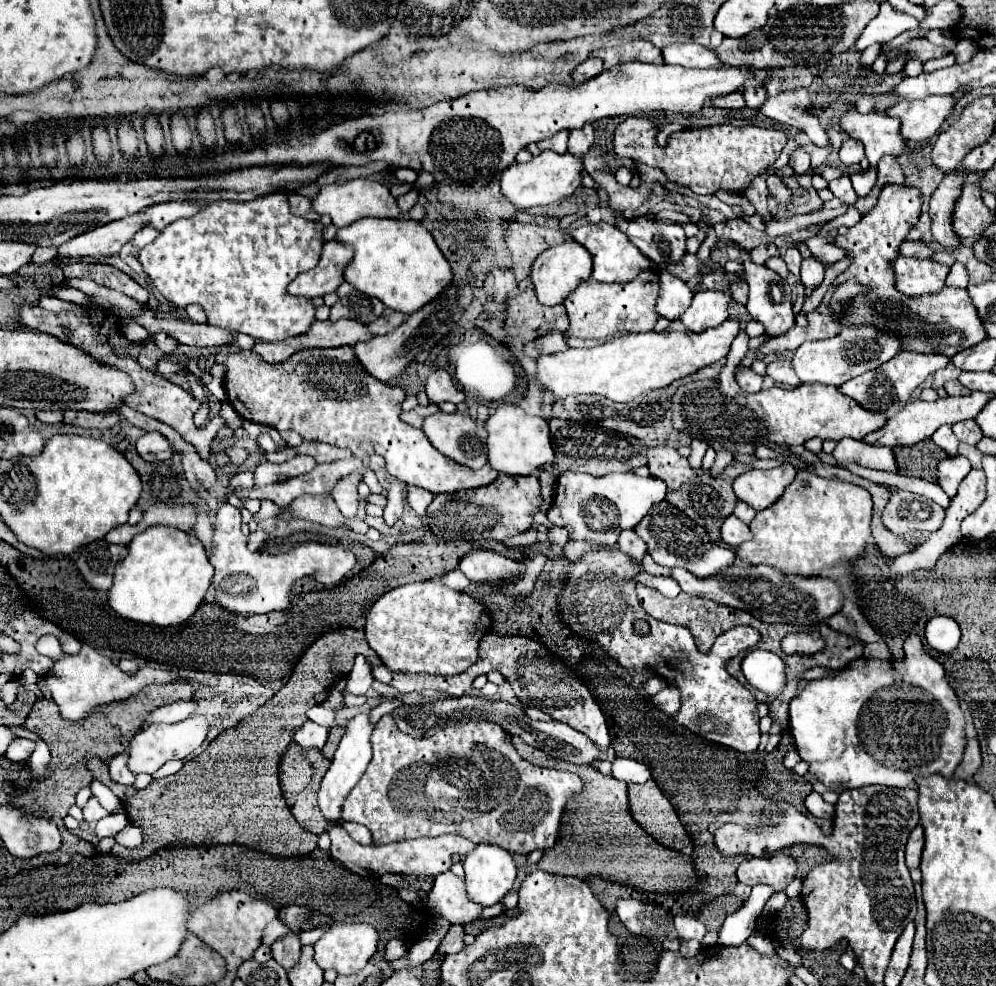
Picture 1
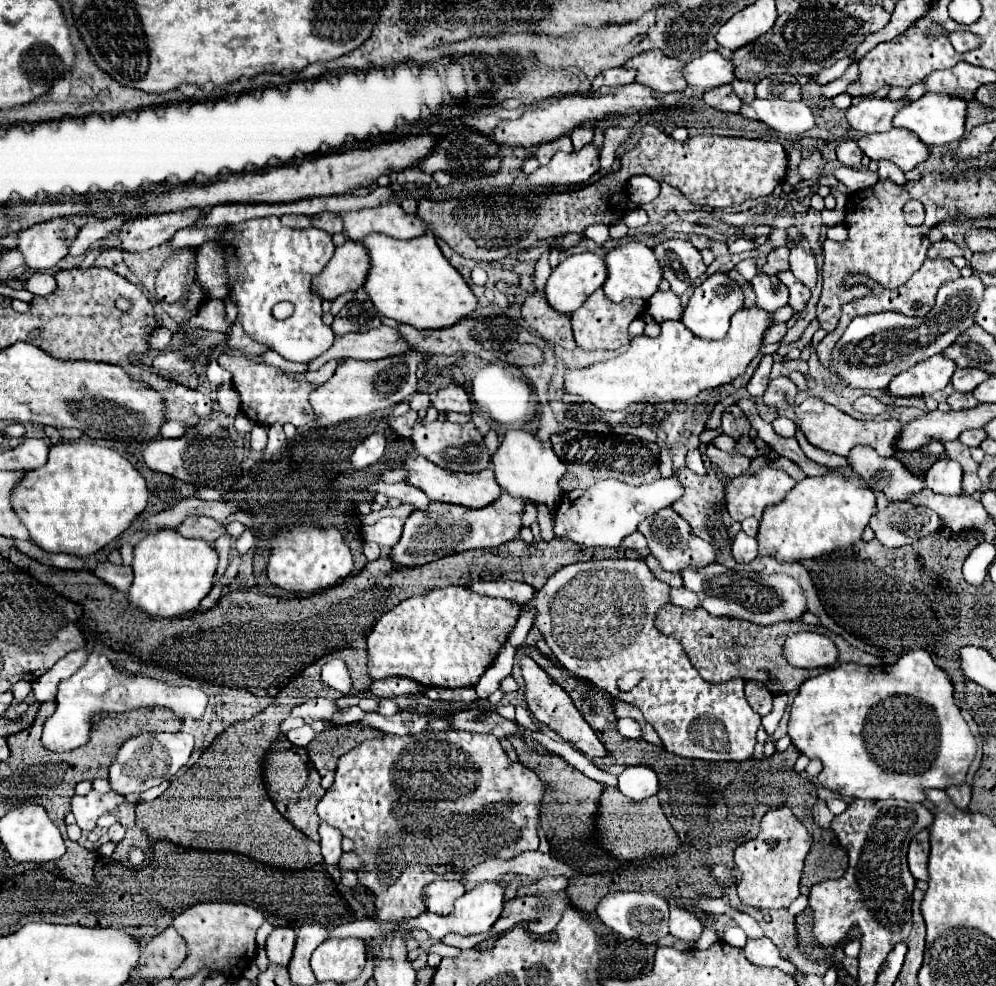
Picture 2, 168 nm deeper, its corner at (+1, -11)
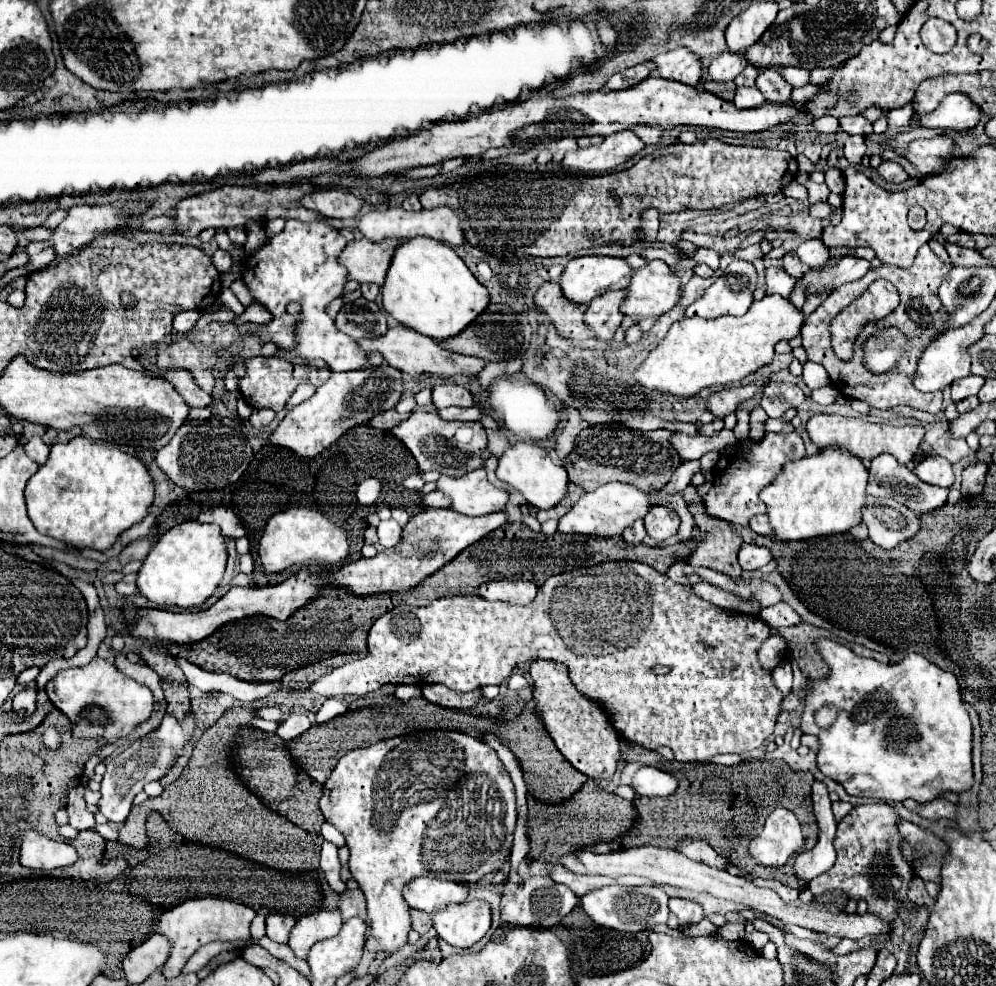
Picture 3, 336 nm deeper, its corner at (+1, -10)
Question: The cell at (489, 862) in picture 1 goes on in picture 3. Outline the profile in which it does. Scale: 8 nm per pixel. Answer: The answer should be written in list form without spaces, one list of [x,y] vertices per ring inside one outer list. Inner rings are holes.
[[[482,899],[450,903],[432,917],[432,927],[436,929],[438,937],[454,947],[472,947],[488,933],[490,925],[492,909],[490,903]]]

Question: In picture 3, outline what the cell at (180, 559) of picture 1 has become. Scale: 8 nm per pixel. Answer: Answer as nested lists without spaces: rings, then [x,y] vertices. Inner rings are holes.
[[[186,521],[166,531],[150,549],[138,571],[136,587],[146,599],[158,605],[194,607],[202,605],[216,589],[226,567],[226,541],[216,525]]]

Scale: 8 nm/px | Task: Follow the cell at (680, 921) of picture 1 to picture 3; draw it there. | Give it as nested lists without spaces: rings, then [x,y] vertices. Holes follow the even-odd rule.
[[[678,897],[670,899],[670,911],[678,917],[680,927],[690,925],[690,923],[698,923],[698,921],[704,919],[704,915],[702,915],[702,907],[700,907],[698,903],[694,903],[694,901],[686,901],[686,899],[678,899]]]

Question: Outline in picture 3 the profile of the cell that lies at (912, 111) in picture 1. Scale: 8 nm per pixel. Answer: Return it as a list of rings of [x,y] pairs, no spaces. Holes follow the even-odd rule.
[[[950,93],[940,101],[940,105],[934,111],[918,113],[916,119],[920,127],[936,127],[948,131],[972,129],[978,125],[980,107],[962,93]]]

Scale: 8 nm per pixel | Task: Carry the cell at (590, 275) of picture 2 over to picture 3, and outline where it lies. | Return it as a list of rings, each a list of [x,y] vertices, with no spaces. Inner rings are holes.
[[[574,257],[560,277],[560,289],[568,301],[586,305],[604,291],[624,289],[630,281],[630,273],[632,269],[620,257]]]

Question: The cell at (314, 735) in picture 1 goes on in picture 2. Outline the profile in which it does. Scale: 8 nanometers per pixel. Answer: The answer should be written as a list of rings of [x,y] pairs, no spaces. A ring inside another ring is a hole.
[[[304,724],[302,728],[296,728],[296,730],[290,730],[288,734],[286,734],[286,738],[292,742],[292,744],[296,744],[296,746],[308,746],[310,744],[310,740],[314,740],[314,736],[316,736],[316,732],[308,726],[308,724]]]

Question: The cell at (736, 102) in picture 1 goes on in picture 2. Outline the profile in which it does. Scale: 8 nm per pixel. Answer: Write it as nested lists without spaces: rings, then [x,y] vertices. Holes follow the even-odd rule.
[[[718,86],[714,90],[706,90],[704,92],[704,102],[710,108],[722,110],[722,112],[738,112],[738,106],[742,104],[742,100],[734,94],[732,86]]]

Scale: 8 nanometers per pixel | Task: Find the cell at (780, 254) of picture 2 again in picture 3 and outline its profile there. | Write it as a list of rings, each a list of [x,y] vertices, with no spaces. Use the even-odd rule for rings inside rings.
[[[786,253],[786,255],[782,257],[782,269],[784,269],[790,277],[800,277],[800,275],[804,275],[804,273],[808,271],[808,265],[800,263],[794,253]]]

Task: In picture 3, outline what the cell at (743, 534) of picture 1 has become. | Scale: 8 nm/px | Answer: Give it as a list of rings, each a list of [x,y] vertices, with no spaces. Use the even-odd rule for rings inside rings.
[[[742,543],[740,551],[738,551],[738,561],[740,561],[740,567],[744,571],[754,571],[754,569],[760,569],[764,567],[768,561],[772,559],[770,551],[766,547],[758,547],[754,543]]]

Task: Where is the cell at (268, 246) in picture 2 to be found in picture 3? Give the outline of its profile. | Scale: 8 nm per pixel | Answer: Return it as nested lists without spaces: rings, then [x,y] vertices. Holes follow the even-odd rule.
[[[288,219],[286,227],[274,235],[270,241],[266,241],[260,249],[256,249],[252,255],[244,257],[244,269],[242,269],[242,279],[246,287],[250,289],[252,297],[256,303],[266,307],[272,317],[282,317],[286,313],[288,303],[298,303],[302,307],[300,311],[300,321],[294,327],[294,349],[288,351],[288,357],[292,359],[324,359],[332,371],[352,371],[352,369],[362,369],[368,367],[368,357],[358,349],[358,345],[352,341],[352,337],[344,335],[342,331],[336,329],[334,321],[324,313],[326,305],[342,295],[342,287],[348,281],[346,279],[346,269],[338,265],[338,255],[346,247],[346,239],[338,235],[338,229],[330,223],[300,223],[296,219]]]

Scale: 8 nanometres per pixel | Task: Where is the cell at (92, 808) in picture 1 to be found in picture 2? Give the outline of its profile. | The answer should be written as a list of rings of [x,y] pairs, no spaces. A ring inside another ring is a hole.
[[[90,790],[86,796],[80,796],[80,794],[72,796],[72,814],[76,816],[76,824],[82,830],[94,830],[96,820],[102,814],[108,814],[112,808],[120,806],[122,802],[124,802],[124,796],[120,796],[116,792],[98,794],[98,792]]]

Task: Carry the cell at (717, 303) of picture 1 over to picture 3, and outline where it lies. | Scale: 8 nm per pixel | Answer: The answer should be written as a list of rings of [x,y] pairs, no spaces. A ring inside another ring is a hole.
[[[732,261],[724,273],[696,299],[688,309],[686,317],[716,319],[722,315],[744,315],[752,303],[756,287],[756,269],[746,261]]]

